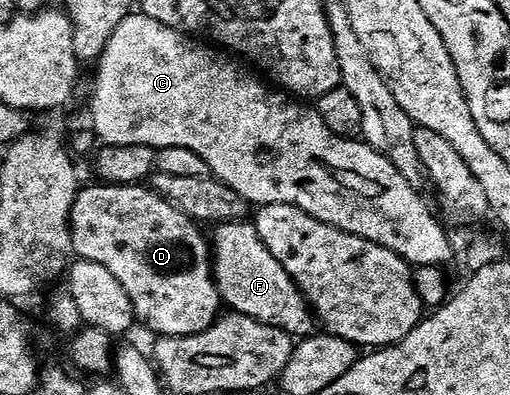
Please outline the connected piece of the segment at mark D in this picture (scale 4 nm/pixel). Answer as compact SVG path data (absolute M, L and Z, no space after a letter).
M91 182L79 189L72 203L68 225L72 250L79 259L98 262L122 282L130 298L133 317L160 336L185 336L206 330L222 312L222 297L212 276L210 240L201 225L158 195L155 188L139 184Z

